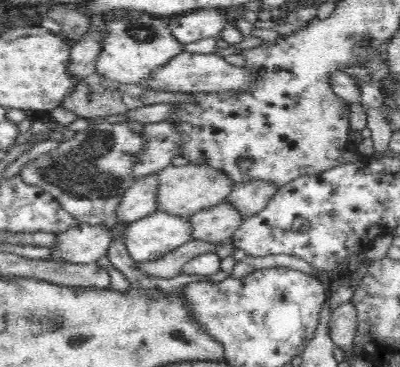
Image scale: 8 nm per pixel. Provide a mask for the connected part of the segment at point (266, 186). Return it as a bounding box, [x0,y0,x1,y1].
[225,179,279,216]

